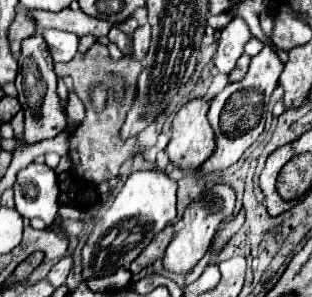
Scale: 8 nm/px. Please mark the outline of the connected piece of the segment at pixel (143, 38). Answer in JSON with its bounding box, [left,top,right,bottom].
[131,24,151,60]

